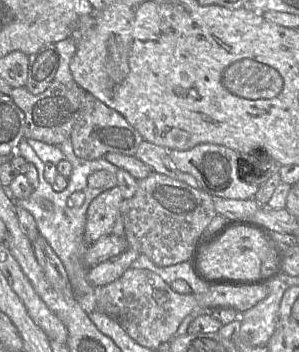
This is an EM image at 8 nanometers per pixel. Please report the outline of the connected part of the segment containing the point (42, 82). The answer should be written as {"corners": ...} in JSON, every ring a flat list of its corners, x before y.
{"corners":[[50,43,29,55,27,90,33,95,44,92,55,78,59,67,59,53]]}

